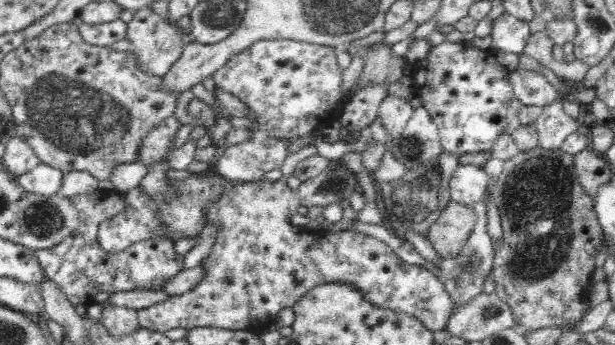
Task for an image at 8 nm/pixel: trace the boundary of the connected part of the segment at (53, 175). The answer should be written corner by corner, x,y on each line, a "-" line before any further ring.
40,164
18,176
18,182
29,193
49,196
59,193
64,174
60,169

